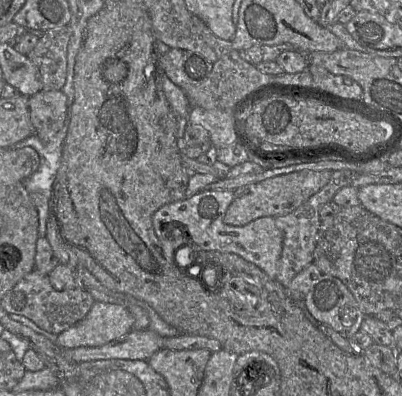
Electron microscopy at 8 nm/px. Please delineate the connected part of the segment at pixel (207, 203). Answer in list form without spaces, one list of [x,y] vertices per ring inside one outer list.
[[[203,190],[192,197],[166,204],[153,214],[154,231],[159,241],[162,241],[167,229],[182,226],[189,243],[185,249],[176,249],[177,255],[195,255],[199,251],[233,253],[259,267],[271,279],[276,279],[283,247],[283,232],[277,227],[274,217],[260,217],[241,227],[225,224],[224,215],[233,199],[233,191]]]

